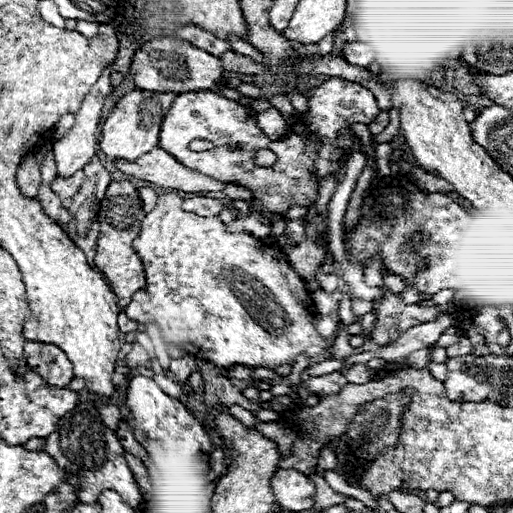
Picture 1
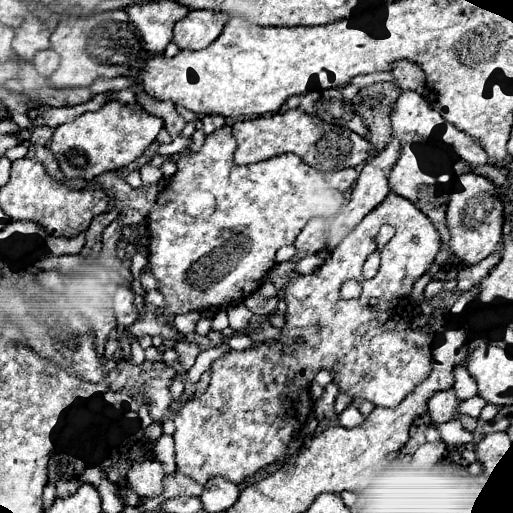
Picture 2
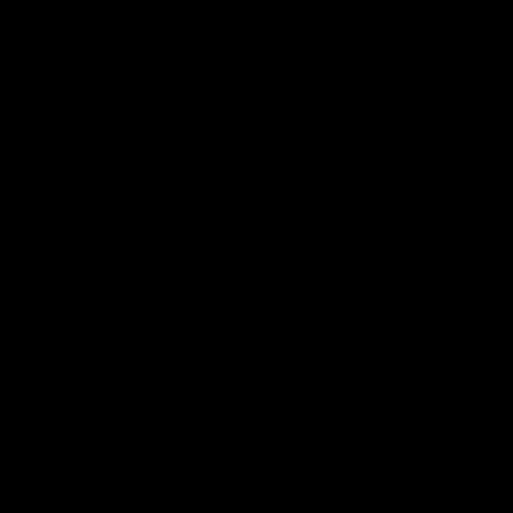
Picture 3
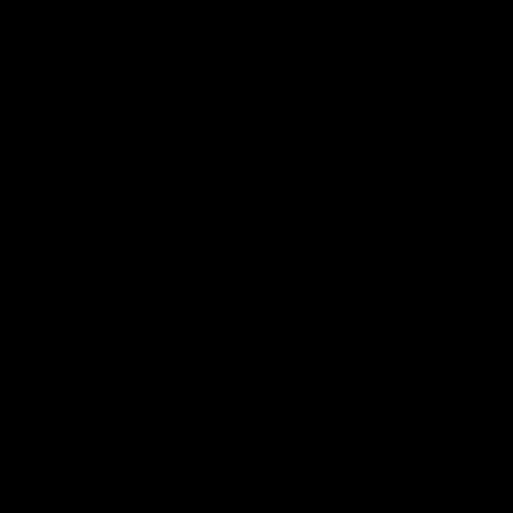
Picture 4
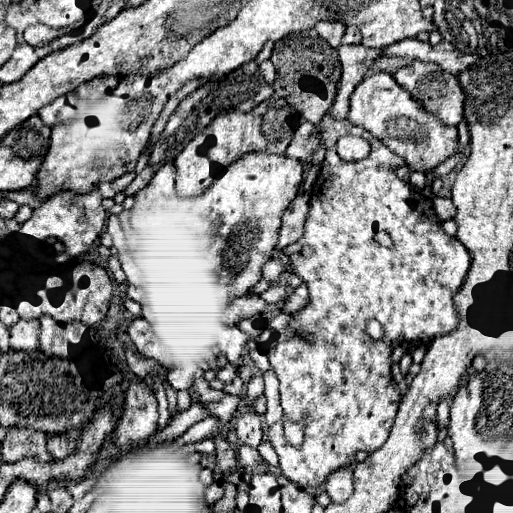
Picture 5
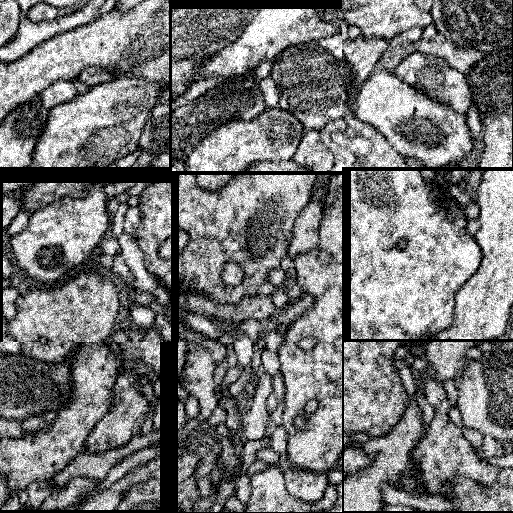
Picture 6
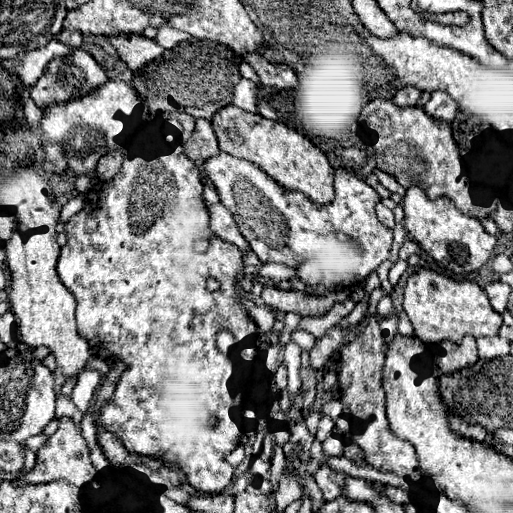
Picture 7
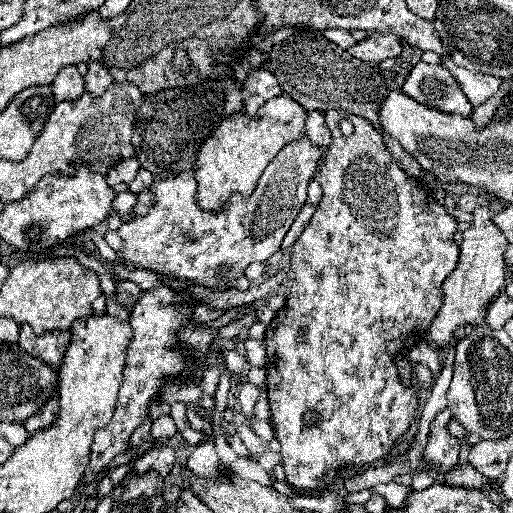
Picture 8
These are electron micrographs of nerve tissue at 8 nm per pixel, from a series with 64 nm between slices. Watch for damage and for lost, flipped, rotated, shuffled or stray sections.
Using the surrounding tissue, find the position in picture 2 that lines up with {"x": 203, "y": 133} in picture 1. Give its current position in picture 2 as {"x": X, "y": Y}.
{"x": 393, "y": 241}

